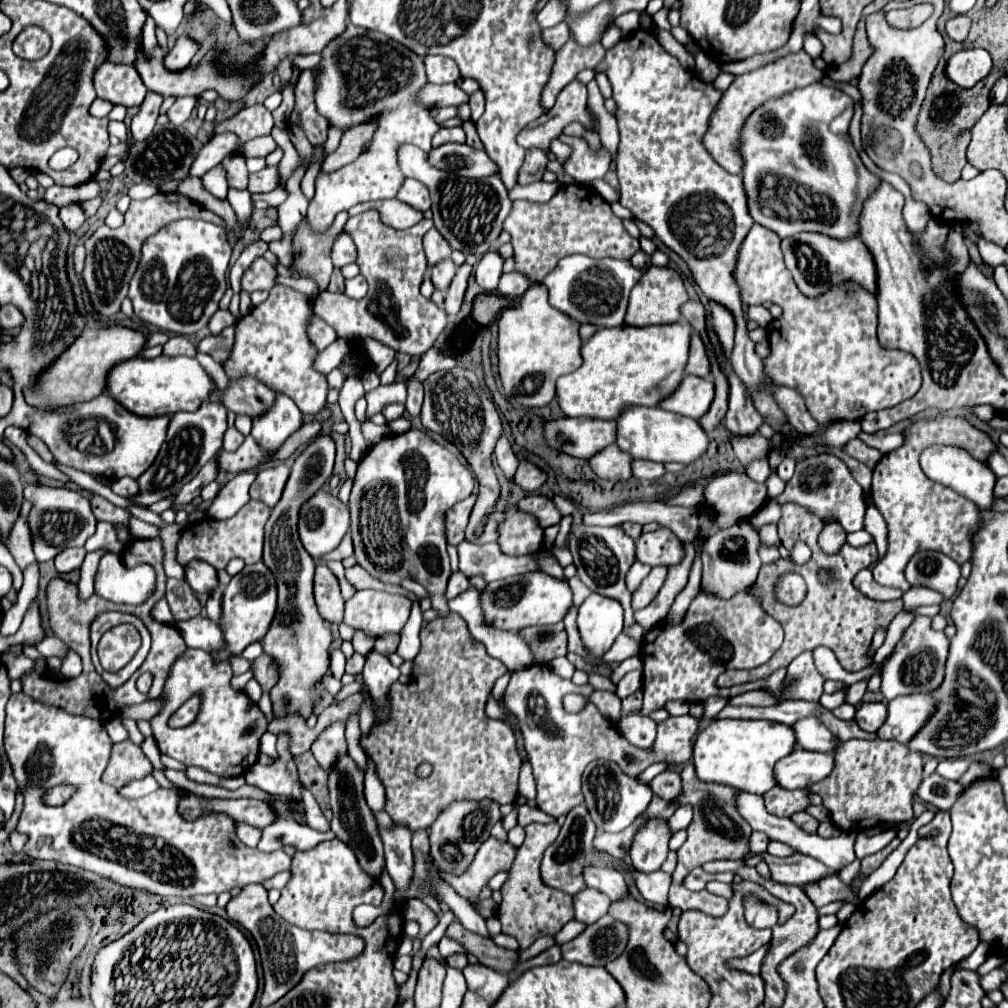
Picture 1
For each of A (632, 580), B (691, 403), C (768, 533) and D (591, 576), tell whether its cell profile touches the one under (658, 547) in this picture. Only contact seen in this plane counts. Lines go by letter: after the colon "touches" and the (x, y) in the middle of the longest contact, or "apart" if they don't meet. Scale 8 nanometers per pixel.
A: touches (643, 563)
B: apart
C: apart
D: touches (634, 550)

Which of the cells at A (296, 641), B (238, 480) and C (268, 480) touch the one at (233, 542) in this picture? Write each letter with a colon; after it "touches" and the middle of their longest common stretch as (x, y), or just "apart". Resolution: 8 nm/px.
A: touches (264, 534)
B: touches (230, 516)
C: touches (262, 502)

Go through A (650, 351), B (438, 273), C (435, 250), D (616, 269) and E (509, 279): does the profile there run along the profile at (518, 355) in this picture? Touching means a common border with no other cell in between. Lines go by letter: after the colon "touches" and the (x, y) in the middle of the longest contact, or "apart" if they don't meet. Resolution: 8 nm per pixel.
A: touches (569, 372)
B: apart
C: apart
D: touches (557, 308)
E: touches (522, 294)

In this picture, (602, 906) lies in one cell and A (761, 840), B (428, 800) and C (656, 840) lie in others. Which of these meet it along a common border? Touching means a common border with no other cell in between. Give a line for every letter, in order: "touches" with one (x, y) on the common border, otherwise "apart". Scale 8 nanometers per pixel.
A: apart
B: apart
C: apart

